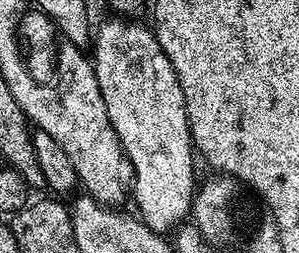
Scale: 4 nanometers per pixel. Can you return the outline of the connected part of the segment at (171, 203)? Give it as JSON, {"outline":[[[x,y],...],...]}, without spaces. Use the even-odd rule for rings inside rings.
{"outline":[[[111,16],[111,21],[106,21],[102,26],[97,26],[96,32],[92,37],[92,60],[94,70],[96,71],[96,83],[100,83],[100,95],[104,95],[104,107],[108,107],[108,119],[111,127],[116,131],[120,139],[123,151],[126,152],[126,158],[132,163],[134,168],[134,188],[132,190],[132,201],[138,204],[136,210],[137,216],[152,231],[159,234],[169,234],[171,231],[178,229],[191,216],[192,206],[194,204],[194,195],[196,192],[196,180],[194,181],[194,157],[196,150],[194,140],[190,137],[190,117],[186,113],[186,104],[184,103],[184,91],[180,87],[180,79],[172,67],[172,63],[164,55],[160,43],[154,38],[153,28],[137,25],[137,20],[123,19],[121,16]]]}

